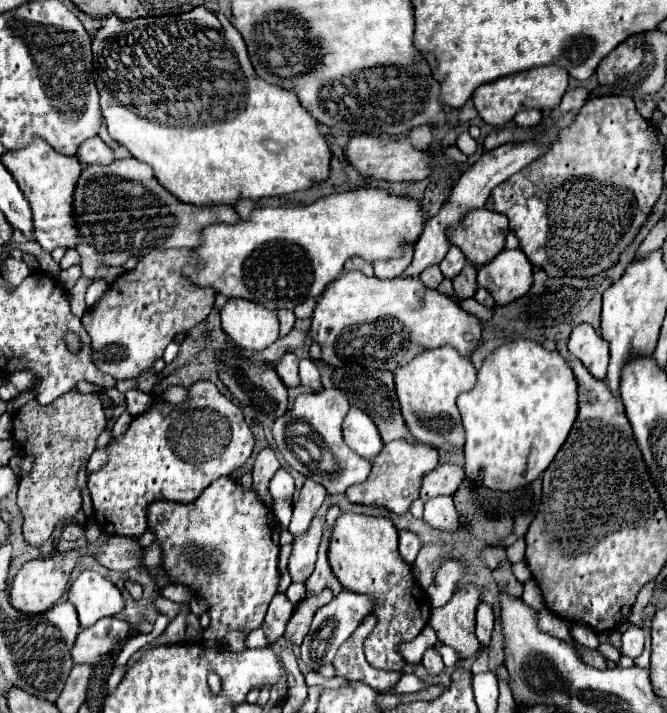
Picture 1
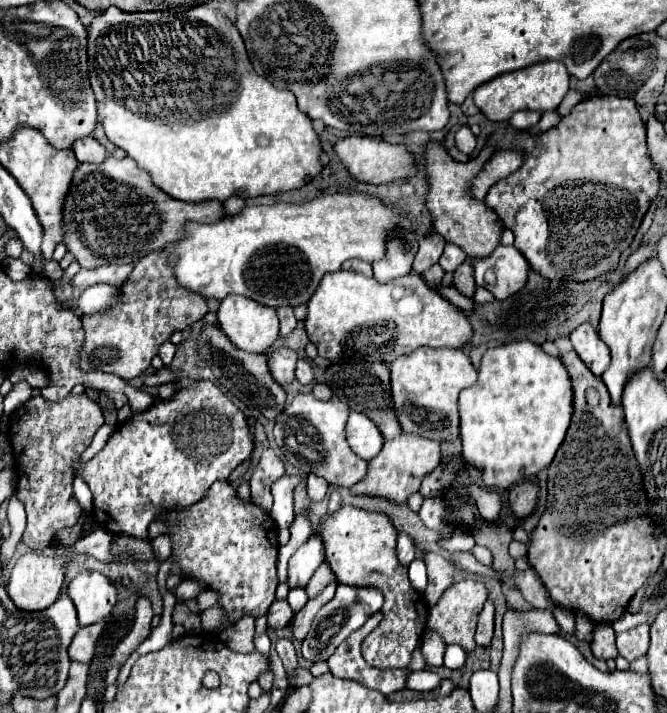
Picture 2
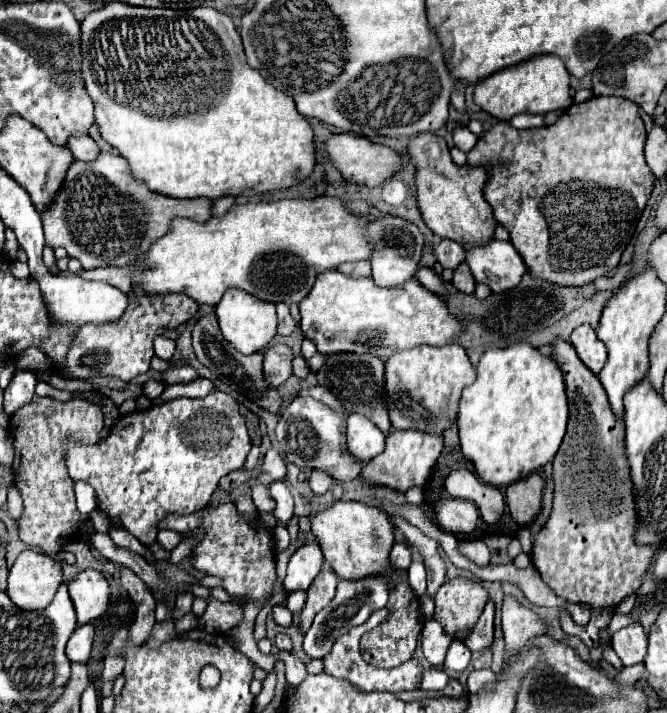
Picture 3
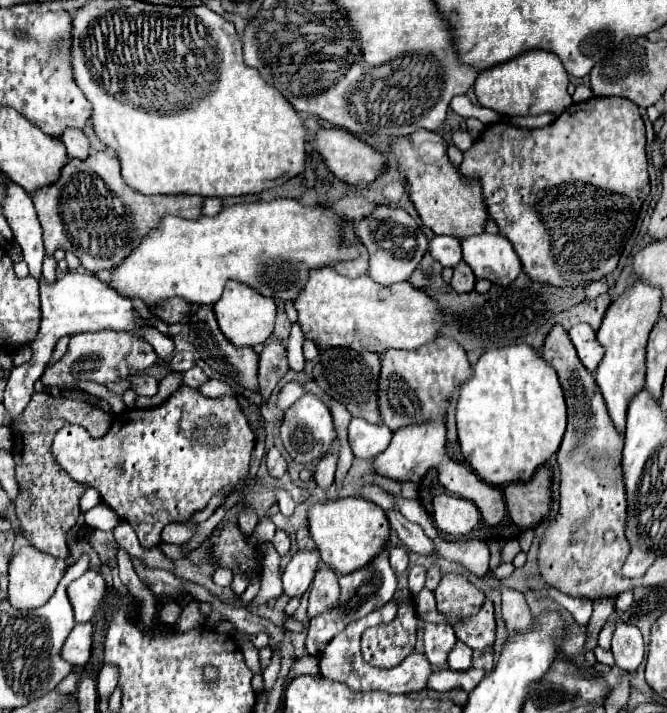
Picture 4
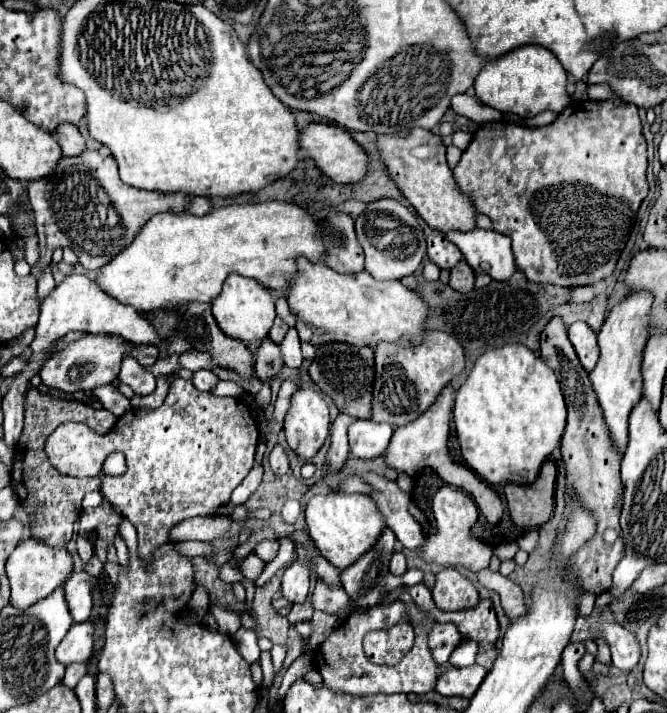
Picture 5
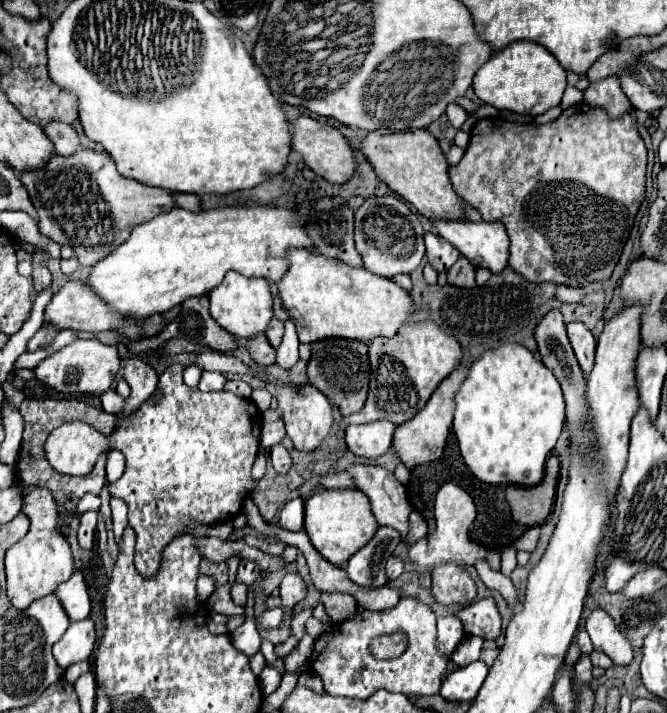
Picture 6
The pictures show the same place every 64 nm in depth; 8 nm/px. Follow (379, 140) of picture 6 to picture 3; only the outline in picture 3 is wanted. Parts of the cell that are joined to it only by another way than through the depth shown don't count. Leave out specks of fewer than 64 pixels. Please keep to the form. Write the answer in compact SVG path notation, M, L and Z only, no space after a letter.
M424 132L424 134L416 134L412 140L410 140L410 146L408 146L408 156L416 168L416 202L418 202L418 208L420 208L420 214L424 218L424 224L440 238L452 238L464 246L470 246L470 244L486 244L488 240L492 240L492 234L494 234L494 228L496 228L496 220L492 216L492 208L490 204L484 200L484 194L482 194L482 188L486 184L486 170L480 168L480 166L456 166L450 158L450 152L448 152L448 146L446 146L446 140L436 136L436 134L430 134L430 132Z

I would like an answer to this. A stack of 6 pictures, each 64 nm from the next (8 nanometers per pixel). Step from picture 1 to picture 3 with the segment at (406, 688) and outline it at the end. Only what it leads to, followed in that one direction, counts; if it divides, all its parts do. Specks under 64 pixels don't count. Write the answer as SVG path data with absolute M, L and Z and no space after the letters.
M428 668L424 670L424 682L420 684L422 690L444 690L448 686L450 678L444 670L438 668Z

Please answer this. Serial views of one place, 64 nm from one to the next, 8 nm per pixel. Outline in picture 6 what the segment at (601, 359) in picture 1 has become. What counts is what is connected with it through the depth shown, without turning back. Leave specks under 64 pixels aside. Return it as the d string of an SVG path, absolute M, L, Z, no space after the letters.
M570 322L570 324L566 324L566 330L568 330L570 344L574 348L576 360L586 376L586 374L590 374L590 370L594 366L594 350L596 350L594 336L582 322Z

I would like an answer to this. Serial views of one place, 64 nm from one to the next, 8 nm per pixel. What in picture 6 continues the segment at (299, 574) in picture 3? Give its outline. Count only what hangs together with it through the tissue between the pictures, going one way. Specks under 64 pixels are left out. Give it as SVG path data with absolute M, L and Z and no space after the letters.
M288 572L280 584L280 598L282 598L282 608L286 612L292 612L292 608L304 600L306 596L306 582L298 576L298 572Z

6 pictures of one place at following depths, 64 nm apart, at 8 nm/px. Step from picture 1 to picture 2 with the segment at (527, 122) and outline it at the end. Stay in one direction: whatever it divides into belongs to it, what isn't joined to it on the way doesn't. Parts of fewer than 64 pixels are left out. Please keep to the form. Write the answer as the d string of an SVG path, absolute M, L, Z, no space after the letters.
M516 112L510 120L510 124L518 130L526 130L526 128L532 128L540 122L540 112Z

